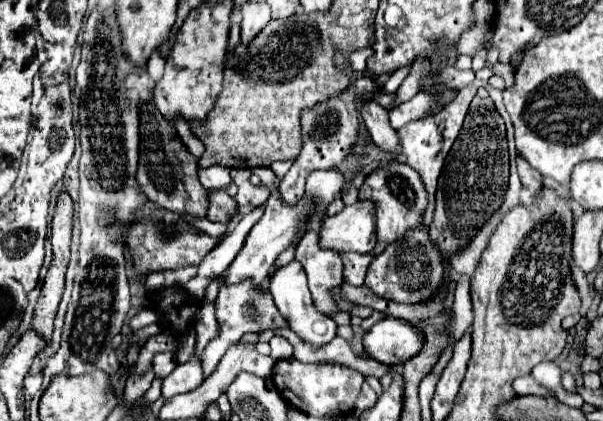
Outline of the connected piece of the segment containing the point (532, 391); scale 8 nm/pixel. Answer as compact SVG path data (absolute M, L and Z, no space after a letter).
M532 375L518 377L518 379L514 381L514 391L516 391L518 395L540 395L540 397L550 397L550 395L552 395L546 387L538 385Z

